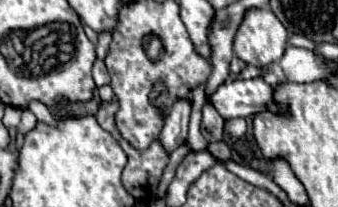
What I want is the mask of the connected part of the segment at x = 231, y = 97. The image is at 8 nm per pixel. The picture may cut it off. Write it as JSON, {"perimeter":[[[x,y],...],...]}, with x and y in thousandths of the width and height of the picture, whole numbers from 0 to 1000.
{"perimeter":[[[698,382],[663,401],[621,488],[663,575],[746,565],[775,536],[805,536],[817,556],[846,546],[846,507],[811,488],[811,420],[781,382]]]}

